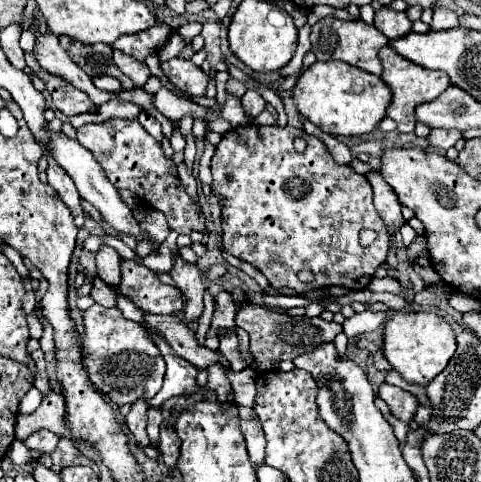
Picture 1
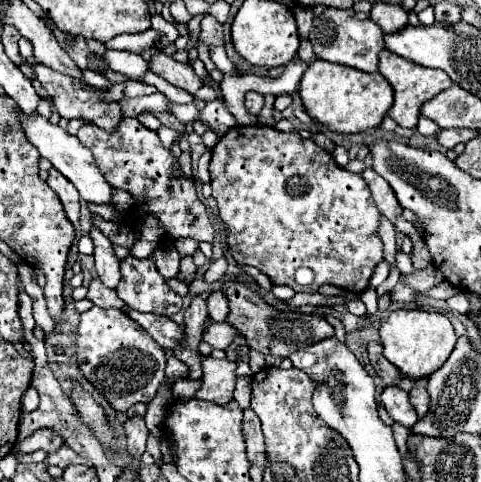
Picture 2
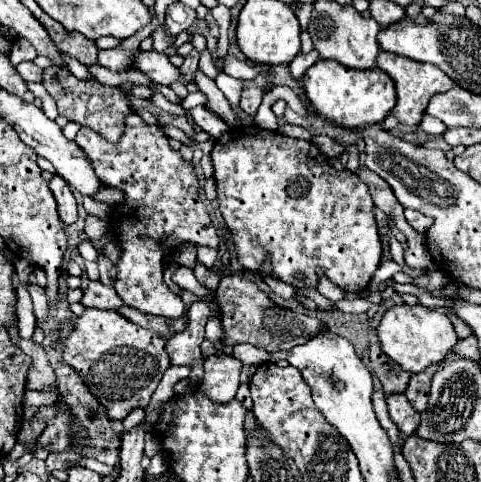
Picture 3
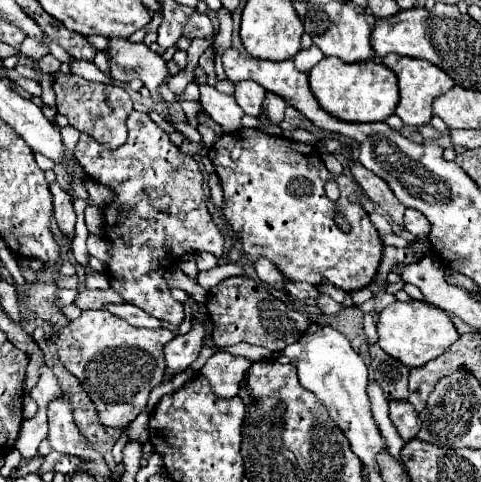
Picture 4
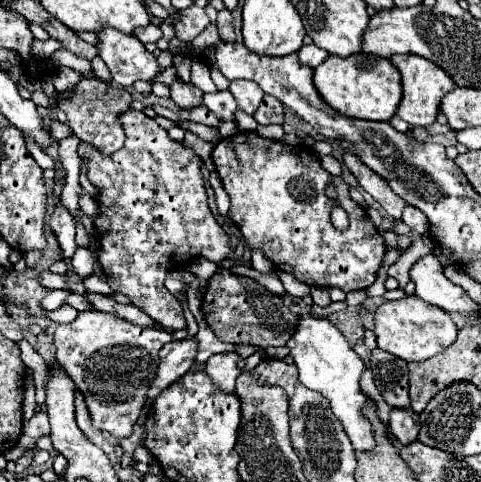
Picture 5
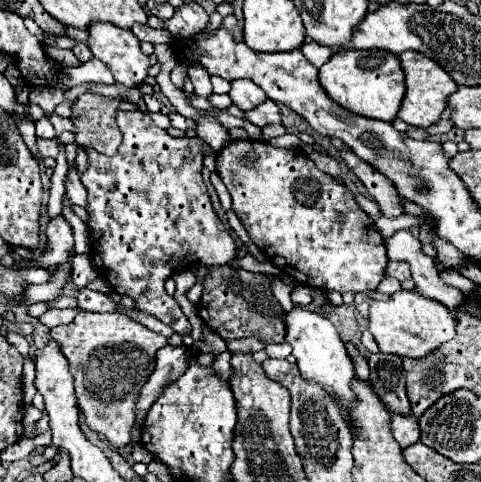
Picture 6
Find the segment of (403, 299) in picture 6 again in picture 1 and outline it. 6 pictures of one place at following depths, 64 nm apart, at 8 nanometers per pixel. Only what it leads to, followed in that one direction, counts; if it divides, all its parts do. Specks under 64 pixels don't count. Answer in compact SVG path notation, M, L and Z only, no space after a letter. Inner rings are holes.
M394 312L384 324L384 356L408 382L426 386L450 362L456 350L456 334L450 324L434 312Z

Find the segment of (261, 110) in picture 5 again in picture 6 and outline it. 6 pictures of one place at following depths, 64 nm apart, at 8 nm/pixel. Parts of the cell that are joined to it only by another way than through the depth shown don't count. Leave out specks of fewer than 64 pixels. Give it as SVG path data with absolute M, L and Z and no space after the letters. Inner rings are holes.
M266 100L264 104L260 104L260 106L256 106L256 108L252 108L252 110L248 110L248 112L244 112L246 116L246 120L248 122L252 122L252 124L256 124L256 126L266 126L266 124L270 124L270 122L280 122L280 110L278 110L278 104L276 102L272 102L272 100Z

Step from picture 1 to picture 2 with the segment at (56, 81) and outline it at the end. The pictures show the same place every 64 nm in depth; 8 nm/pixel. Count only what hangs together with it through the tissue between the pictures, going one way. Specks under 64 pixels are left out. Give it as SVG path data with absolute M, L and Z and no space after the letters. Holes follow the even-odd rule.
M36 64L34 66L34 72L36 72L36 80L48 90L48 94L52 96L56 108L58 108L58 114L62 118L82 118L84 122L90 122L90 124L96 124L98 128L104 128L106 132L114 132L122 120L122 108L120 108L120 100L106 100L102 94L108 90L108 88L96 88L96 86L90 86L90 84L84 84L84 82L78 82L78 80L72 80L70 76L64 76L48 66L42 66L42 64Z

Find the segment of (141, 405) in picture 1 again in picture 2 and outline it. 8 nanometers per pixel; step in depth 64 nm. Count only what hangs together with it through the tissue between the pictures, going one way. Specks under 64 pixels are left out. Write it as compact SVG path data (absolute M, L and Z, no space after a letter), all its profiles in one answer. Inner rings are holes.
M132 418L124 422L124 432L126 432L126 440L128 440L128 454L136 460L140 460L140 456L146 450L146 438L148 438L148 430L142 418Z

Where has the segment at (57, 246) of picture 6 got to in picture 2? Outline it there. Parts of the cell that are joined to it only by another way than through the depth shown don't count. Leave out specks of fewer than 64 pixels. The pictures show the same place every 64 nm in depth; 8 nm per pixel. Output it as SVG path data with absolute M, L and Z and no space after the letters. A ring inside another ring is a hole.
M50 170L48 186L58 194L68 220L72 224L78 224L78 218L80 218L80 196L78 196L76 188L72 188L72 184L56 170Z

